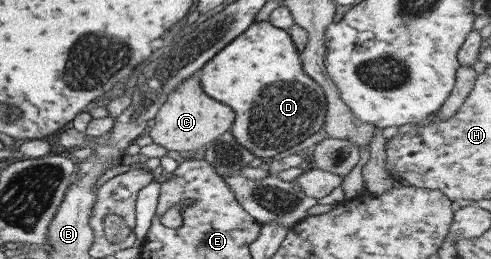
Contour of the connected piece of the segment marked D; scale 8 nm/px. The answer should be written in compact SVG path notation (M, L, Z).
M254 21L241 35L235 37L235 41L223 46L221 55L215 53L215 57L211 57L211 61L199 69L197 79L203 93L211 100L233 109L235 121L230 129L233 139L255 158L262 160L263 157L273 157L301 143L321 127L319 123L325 123L327 103L323 91L303 73L298 54L286 30L276 28L267 21Z

